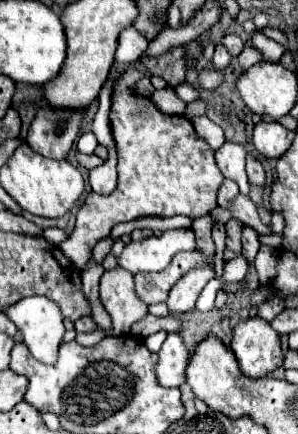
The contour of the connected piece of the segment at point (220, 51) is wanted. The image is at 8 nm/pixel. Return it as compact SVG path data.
M216 45L216 53L214 53L214 67L216 69L226 69L228 65L230 65L230 61L232 61L232 57L230 57L230 53L224 49L224 47L220 47L220 45Z

